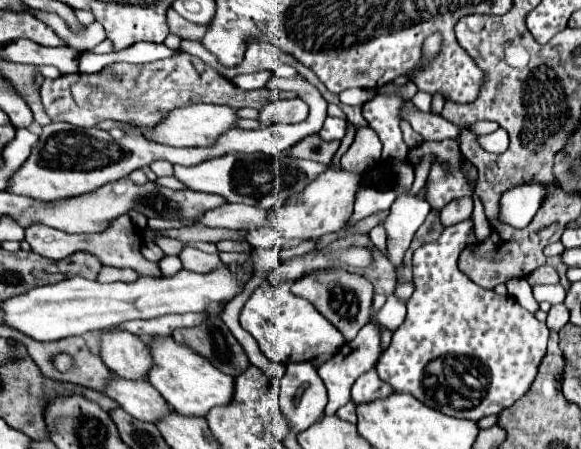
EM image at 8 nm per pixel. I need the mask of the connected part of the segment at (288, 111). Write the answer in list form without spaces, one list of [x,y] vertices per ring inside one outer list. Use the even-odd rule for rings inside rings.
[[[293,98],[293,100],[277,100],[265,108],[259,110],[259,124],[269,126],[273,122],[281,122],[281,124],[295,124],[295,122],[303,122],[309,114],[309,106],[301,100],[301,98]]]

